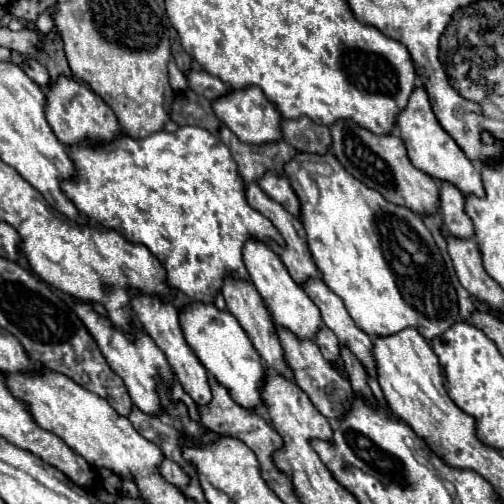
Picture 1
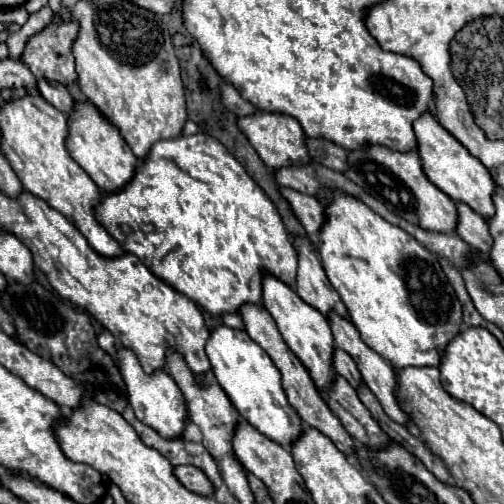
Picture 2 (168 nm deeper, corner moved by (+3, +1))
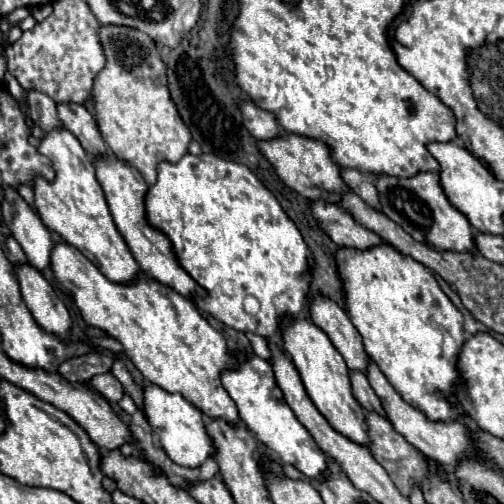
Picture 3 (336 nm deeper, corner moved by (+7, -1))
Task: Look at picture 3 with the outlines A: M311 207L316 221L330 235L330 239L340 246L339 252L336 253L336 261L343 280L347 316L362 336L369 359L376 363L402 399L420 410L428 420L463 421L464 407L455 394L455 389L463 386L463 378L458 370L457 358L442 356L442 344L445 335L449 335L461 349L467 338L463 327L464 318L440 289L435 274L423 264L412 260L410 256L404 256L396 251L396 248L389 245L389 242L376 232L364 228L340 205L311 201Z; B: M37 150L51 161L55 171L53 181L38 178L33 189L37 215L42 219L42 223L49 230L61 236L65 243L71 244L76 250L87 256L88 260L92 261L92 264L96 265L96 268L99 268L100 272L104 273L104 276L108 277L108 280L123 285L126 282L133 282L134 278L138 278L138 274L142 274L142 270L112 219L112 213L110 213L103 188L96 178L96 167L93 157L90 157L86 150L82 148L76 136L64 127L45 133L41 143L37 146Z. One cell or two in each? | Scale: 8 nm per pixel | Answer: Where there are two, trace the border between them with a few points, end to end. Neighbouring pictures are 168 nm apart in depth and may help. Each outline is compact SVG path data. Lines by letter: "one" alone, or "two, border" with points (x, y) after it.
A: two, border (388, 245), (374, 245), (368, 249), (340, 247)
B: one

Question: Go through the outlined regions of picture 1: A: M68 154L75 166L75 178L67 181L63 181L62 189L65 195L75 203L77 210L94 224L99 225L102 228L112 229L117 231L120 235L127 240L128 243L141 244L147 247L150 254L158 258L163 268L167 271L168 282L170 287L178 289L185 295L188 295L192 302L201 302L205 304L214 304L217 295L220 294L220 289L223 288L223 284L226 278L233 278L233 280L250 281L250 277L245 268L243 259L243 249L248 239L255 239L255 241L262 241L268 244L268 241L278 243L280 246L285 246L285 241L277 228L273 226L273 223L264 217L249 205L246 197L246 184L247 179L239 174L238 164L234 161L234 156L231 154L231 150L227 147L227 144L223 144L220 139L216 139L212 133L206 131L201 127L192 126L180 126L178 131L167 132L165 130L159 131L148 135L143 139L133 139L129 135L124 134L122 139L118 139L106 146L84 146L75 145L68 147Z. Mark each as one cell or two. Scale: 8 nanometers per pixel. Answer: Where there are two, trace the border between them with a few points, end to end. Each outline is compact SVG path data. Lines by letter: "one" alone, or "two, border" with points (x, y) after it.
A: one

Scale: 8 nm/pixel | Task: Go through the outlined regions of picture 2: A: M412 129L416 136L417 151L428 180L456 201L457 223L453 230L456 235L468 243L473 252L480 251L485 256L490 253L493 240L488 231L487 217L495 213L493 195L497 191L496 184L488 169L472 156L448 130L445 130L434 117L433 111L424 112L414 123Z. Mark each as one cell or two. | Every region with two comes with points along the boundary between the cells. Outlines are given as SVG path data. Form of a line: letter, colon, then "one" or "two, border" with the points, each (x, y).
A: two, border (456, 202), (462, 201), (467, 203), (485, 218)

